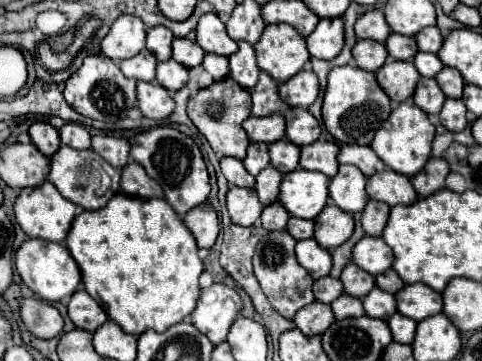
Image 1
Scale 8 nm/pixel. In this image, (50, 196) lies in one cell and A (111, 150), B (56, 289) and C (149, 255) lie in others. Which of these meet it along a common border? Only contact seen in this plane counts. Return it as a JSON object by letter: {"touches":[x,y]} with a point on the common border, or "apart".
{"A":"apart","B":{"touches":[47,240]},"C":{"touches":[70,226]}}

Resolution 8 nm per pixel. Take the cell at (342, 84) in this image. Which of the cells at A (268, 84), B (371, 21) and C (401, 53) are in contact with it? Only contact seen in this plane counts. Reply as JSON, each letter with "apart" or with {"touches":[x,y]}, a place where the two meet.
{"A":"apart","B":"apart","C":"apart"}

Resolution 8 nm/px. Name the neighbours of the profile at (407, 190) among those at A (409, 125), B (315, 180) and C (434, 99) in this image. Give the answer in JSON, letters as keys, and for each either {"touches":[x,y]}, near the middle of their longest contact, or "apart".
{"A":{"touches":[398,172]},"B":"apart","C":"apart"}

